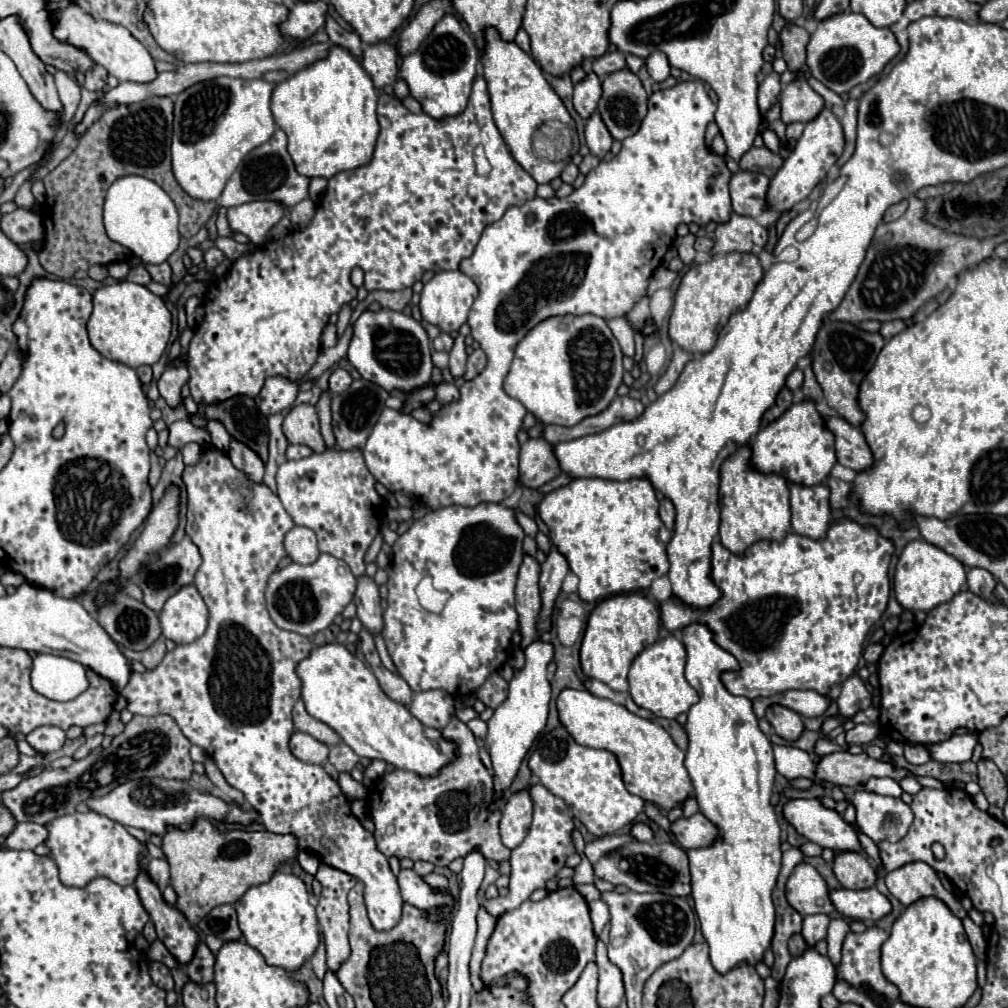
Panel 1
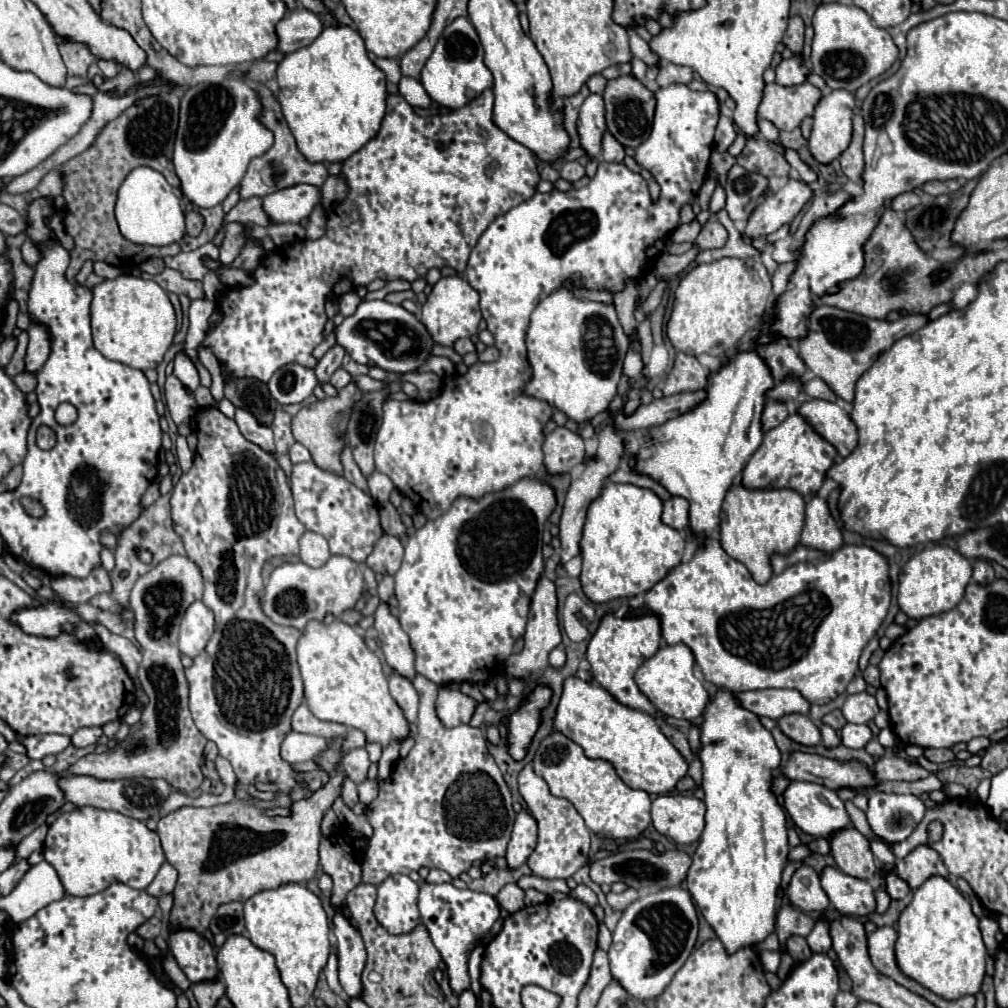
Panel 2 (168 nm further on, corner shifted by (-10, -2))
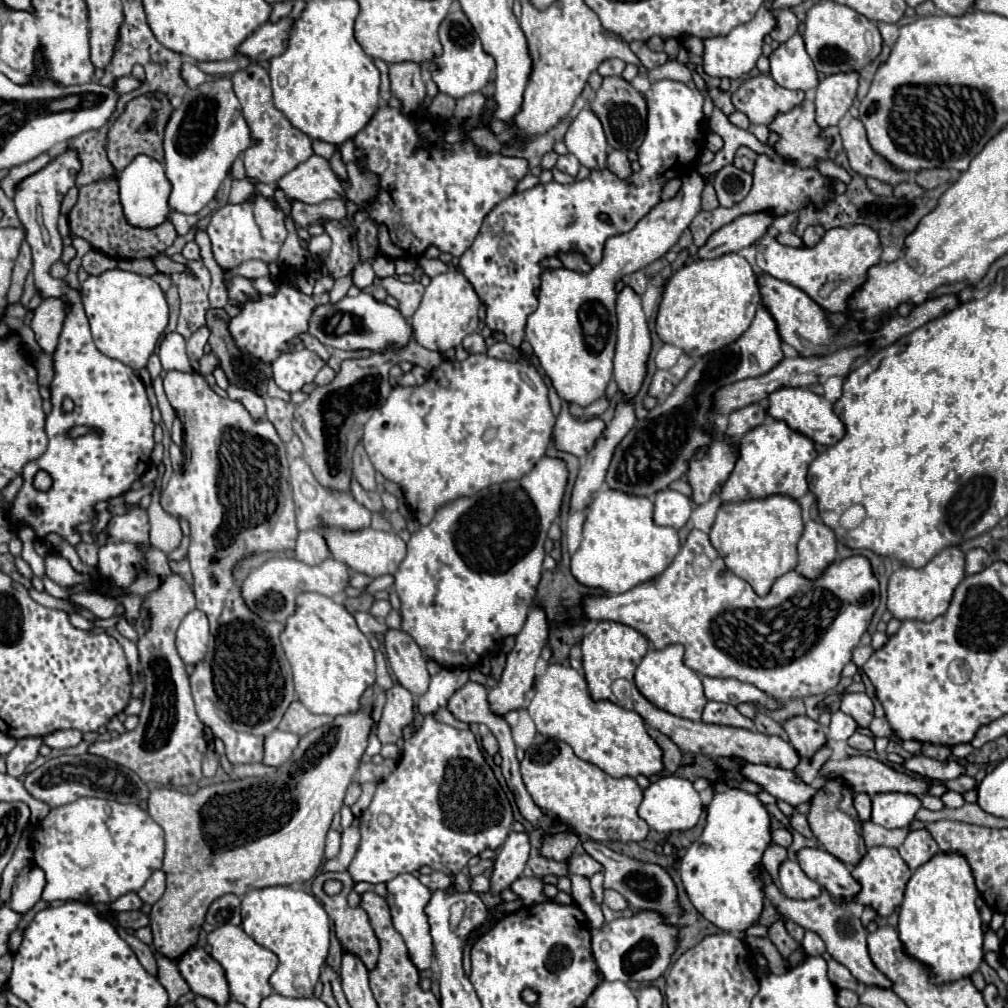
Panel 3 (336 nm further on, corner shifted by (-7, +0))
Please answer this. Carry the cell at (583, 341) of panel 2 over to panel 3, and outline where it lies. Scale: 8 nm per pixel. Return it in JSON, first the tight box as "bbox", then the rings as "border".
{"bbox":[525,172,705,408],"border":[[[697,172],[685,176],[683,188],[675,198],[659,202],[631,232],[607,240],[601,264],[591,268],[589,274],[577,274],[565,268],[545,270],[541,274],[539,306],[527,318],[525,334],[535,356],[539,358],[541,370],[549,376],[563,402],[585,408],[605,396],[605,388],[613,376],[613,356],[617,344],[615,282],[667,254],[667,250],[699,214],[703,186],[705,182]]]}

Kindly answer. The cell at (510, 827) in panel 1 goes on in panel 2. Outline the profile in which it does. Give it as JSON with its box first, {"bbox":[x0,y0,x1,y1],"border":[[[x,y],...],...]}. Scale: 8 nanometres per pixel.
{"bbox":[506,812,536,870],"border":[[[520,812],[516,816],[516,824],[512,830],[512,840],[508,844],[506,850],[506,862],[508,862],[508,870],[516,870],[520,868],[528,856],[532,854],[536,846],[536,820],[532,818],[530,812]]]}

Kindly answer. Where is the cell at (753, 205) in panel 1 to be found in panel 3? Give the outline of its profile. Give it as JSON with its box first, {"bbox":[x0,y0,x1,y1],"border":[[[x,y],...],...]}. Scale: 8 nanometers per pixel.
{"bbox":[713,164,753,208],"border":[[[729,164],[717,172],[713,186],[717,192],[719,204],[725,208],[731,208],[749,194],[749,190],[753,186],[753,176],[739,170],[737,166]]]}

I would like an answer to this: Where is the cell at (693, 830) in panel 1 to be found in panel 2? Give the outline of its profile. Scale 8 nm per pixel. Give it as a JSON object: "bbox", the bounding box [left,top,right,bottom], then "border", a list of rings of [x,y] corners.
{"bbox":[652,794,706,844],"border":[[[662,794],[652,802],[654,828],[678,844],[696,842],[704,830],[706,806],[696,796]]]}

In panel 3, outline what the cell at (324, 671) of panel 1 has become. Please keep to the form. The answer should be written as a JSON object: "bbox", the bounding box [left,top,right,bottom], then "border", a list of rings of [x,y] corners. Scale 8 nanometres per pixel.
{"bbox":[281,592,375,718],"border":[[[305,592],[299,596],[295,616],[287,620],[281,644],[293,670],[295,692],[309,712],[335,718],[361,710],[365,688],[375,686],[375,650],[343,604],[315,592]]]}

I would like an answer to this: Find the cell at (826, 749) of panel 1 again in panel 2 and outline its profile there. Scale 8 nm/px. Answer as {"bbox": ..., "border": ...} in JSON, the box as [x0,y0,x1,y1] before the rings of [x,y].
{"bbox":[784,782,850,838],"border":[[[790,782],[784,790],[784,808],[792,816],[794,824],[812,836],[828,838],[832,832],[846,828],[850,824],[850,818],[844,810],[844,802],[838,798],[838,794],[812,782]]]}

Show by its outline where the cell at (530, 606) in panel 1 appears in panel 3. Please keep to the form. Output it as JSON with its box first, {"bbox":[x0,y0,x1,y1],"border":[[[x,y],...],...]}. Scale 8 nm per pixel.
{"bbox":[489,606,549,714],"border":[[[533,606],[523,630],[515,638],[515,648],[507,654],[507,666],[503,670],[501,682],[489,690],[489,704],[495,714],[505,714],[509,710],[519,710],[523,706],[523,696],[533,688],[535,682],[535,662],[541,656],[541,650],[549,646],[549,622],[541,606]]]}

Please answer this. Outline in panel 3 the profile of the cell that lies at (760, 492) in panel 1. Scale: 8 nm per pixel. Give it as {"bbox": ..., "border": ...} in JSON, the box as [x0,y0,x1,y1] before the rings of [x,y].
{"bbox":[709,496,803,596],"border":[[[789,496],[751,498],[743,502],[725,502],[717,512],[717,520],[709,532],[713,548],[721,554],[725,564],[745,582],[749,582],[759,596],[765,596],[775,578],[797,566],[797,542],[803,532],[803,518],[799,504]]]}

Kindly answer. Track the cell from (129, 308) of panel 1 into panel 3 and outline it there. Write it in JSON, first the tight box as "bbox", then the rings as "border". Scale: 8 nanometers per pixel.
{"bbox":[81,268,169,370],"border":[[[115,268],[99,276],[89,276],[81,286],[81,296],[97,350],[133,370],[143,368],[169,322],[167,300],[159,284],[147,276]]]}

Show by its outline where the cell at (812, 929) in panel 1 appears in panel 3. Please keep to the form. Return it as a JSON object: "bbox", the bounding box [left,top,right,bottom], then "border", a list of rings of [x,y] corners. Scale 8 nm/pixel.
{"bbox":[801,932,825,956],"border":[[[805,932],[801,946],[803,946],[805,954],[809,954],[809,956],[821,956],[825,952],[825,942],[815,932]]]}

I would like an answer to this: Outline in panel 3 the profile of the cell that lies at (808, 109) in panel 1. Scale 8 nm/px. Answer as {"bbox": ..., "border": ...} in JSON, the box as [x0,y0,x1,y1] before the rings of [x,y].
{"bbox":[731,74,805,124],"border":[[[769,74],[747,78],[731,96],[739,112],[747,114],[753,124],[771,124],[779,114],[799,106],[805,98],[803,90],[787,90]]]}

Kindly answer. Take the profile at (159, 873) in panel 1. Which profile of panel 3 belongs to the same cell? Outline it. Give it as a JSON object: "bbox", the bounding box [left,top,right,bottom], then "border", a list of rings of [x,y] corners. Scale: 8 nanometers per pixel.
{"bbox":[137,870,165,904],"border":[[[157,870],[151,874],[151,878],[145,882],[145,886],[137,892],[139,898],[147,904],[155,904],[165,892],[165,872]]]}

